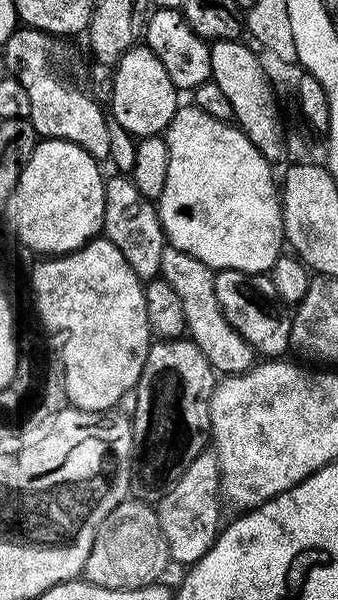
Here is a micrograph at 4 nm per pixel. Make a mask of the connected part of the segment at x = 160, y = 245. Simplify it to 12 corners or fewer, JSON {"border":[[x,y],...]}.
{"border":[[108,176],[102,236],[148,283],[169,242],[156,202]]}

